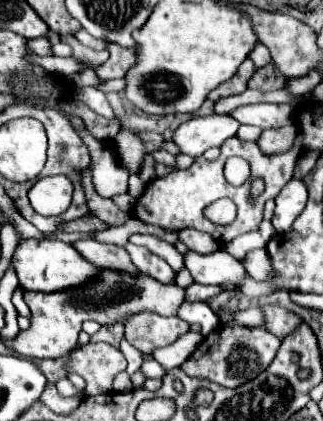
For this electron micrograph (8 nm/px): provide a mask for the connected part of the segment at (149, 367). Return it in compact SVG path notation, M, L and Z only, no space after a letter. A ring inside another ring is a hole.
M155 360L144 361L141 371L147 379L162 379L166 373L165 369Z

